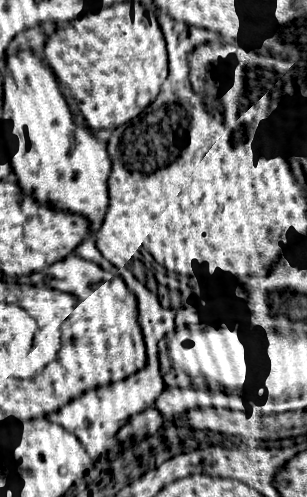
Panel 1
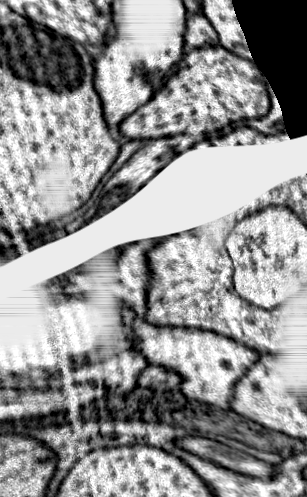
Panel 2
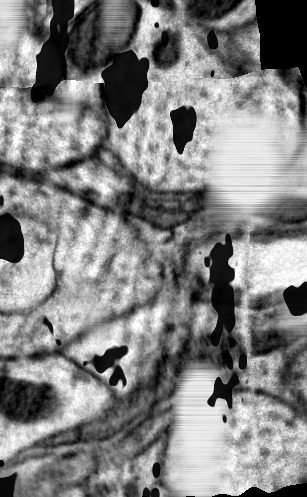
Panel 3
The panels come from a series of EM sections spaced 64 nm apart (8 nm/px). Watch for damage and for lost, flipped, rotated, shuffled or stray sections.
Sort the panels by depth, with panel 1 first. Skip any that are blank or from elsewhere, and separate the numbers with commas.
1, 2, 3

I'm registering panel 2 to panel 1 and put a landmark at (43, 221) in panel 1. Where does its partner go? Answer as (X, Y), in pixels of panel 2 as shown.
(172, 99)

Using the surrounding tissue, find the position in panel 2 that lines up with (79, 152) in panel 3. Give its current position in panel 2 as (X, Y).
(151, 134)

